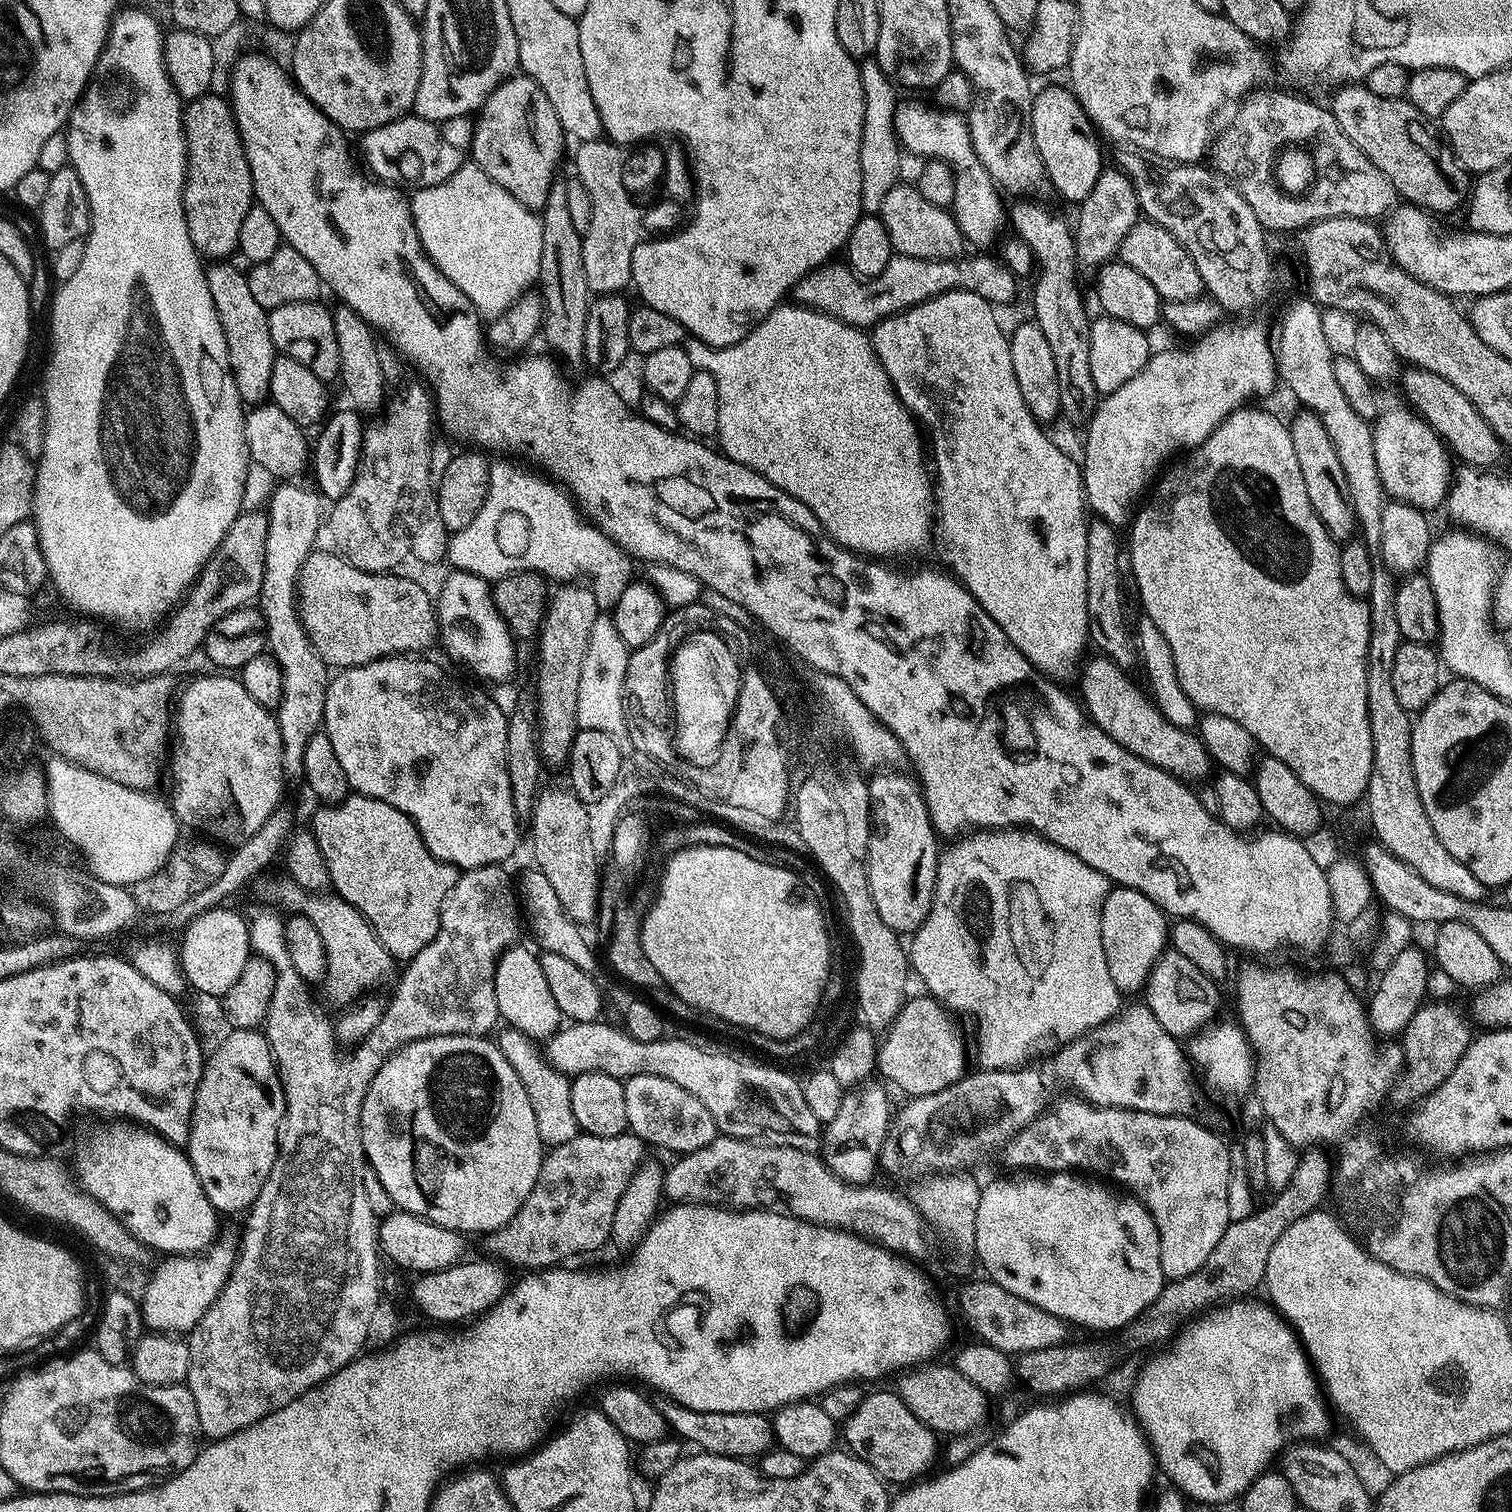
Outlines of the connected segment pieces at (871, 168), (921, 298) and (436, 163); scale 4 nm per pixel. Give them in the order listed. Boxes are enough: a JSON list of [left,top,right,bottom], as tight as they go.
[[860,58,898,210],[794,254,1017,330],[363,114,474,188]]

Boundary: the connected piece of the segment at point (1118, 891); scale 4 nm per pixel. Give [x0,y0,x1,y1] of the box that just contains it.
[1102,887,1170,994]

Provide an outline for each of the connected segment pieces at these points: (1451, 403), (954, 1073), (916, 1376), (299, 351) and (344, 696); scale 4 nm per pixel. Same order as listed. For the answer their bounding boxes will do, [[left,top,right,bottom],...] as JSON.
[[1400,366,1502,465],[876,994,968,1098],[898,1365,990,1437],[268,299,342,382],[322,654,516,870]]

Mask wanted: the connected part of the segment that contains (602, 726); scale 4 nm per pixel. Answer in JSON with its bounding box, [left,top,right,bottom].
[578,614,630,740]

